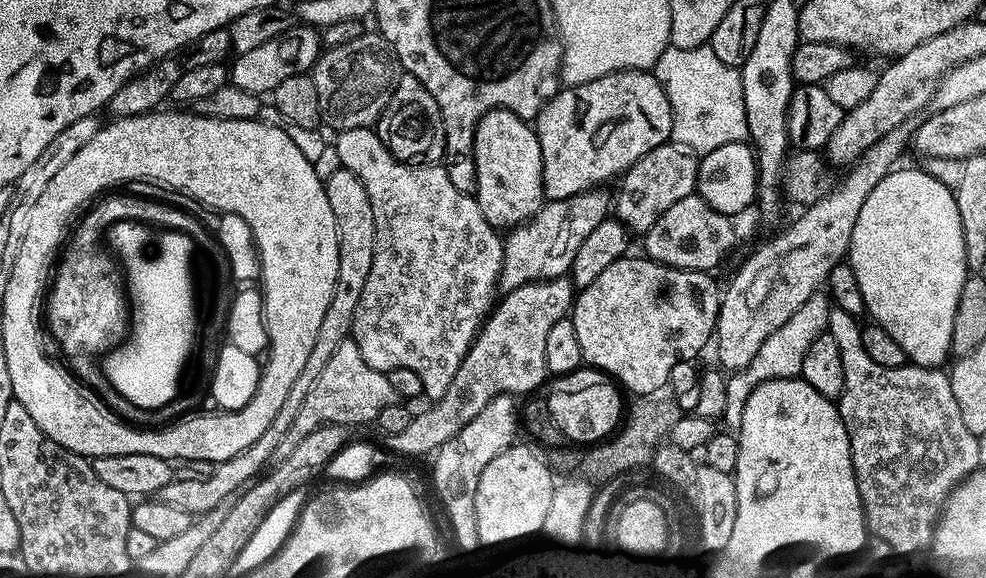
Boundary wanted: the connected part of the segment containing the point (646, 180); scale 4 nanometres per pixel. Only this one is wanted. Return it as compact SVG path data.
M669 142L658 146L654 150L650 150L650 154L642 154L642 158L638 158L638 162L634 162L634 166L630 166L628 171L623 176L619 177L618 185L620 189L617 190L616 196L614 192L614 216L615 219L619 220L625 228L628 229L629 233L632 234L643 234L650 230L650 226L654 226L654 222L658 222L658 218L662 218L662 214L666 214L666 210L670 210L670 206L674 206L674 202L682 202L682 198L693 195L697 191L696 189L696 170L697 170L697 157L693 153Z

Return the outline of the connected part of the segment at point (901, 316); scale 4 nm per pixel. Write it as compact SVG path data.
M923 167L902 168L884 176L882 182L870 190L866 202L862 202L846 260L858 278L858 290L862 290L867 315L882 326L898 346L902 346L905 357L913 365L934 368L943 365L944 359L949 359L954 310L958 306L958 294L962 294L964 281L970 275L962 218L958 218L953 189L942 186L942 182L924 171Z

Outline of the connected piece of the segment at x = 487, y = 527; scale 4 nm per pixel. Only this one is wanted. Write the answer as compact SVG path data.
M521 442L502 450L478 478L478 490L474 498L474 510L478 518L478 538L486 549L496 548L499 544L512 544L515 540L535 537L550 506L550 494L554 477L546 465L540 461L535 447L527 448Z

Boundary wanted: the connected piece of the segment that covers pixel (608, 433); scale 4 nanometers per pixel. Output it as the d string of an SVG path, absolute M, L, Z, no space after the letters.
M584 366L565 376L557 376L551 382L552 389L546 393L546 399L550 414L554 414L554 422L558 422L565 441L572 443L573 440L576 444L591 446L608 440L617 431L622 420L621 389L605 373L591 366Z

